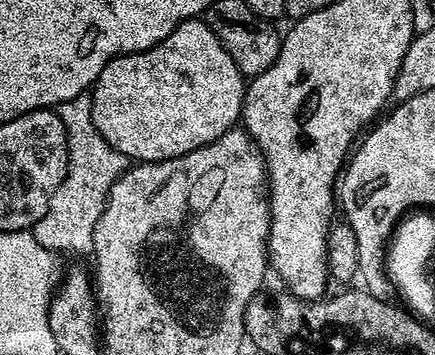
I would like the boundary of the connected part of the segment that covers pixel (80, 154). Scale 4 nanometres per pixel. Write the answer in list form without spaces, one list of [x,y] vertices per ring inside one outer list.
[[[72,109],[72,129],[68,132],[68,170],[54,191],[45,215],[32,225],[30,232],[38,243],[55,253],[74,251],[89,254],[93,247],[94,227],[108,204],[110,189],[129,167],[128,157],[122,155],[122,151],[114,151],[114,147],[98,135],[98,127],[88,125],[88,109]]]

